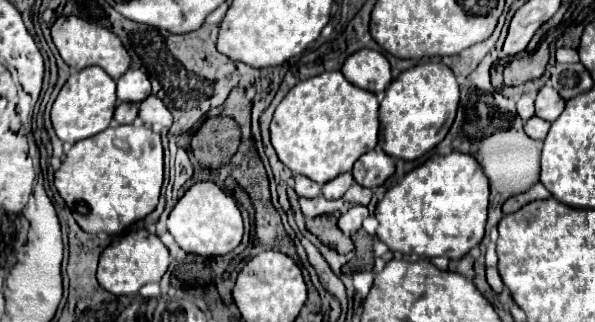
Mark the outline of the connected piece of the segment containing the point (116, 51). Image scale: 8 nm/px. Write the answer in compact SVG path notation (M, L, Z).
M60 16L54 24L52 24L52 42L58 48L62 60L76 70L82 70L86 66L100 66L104 68L104 72L108 76L112 76L114 80L118 80L128 68L130 68L130 56L124 48L124 44L120 42L118 36L114 36L110 30L106 30L104 26L86 22L78 16Z

